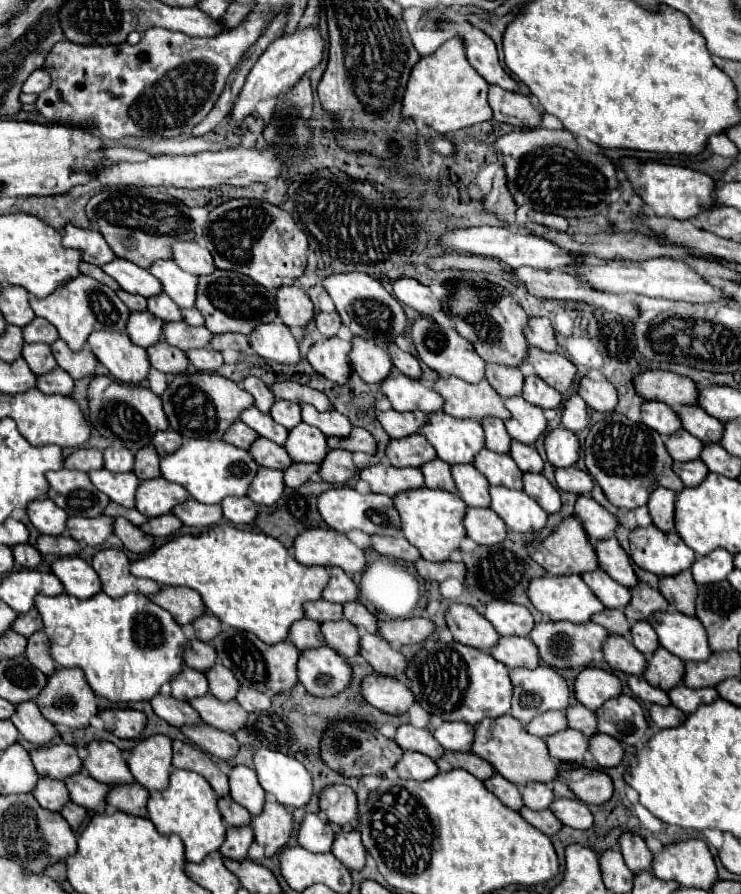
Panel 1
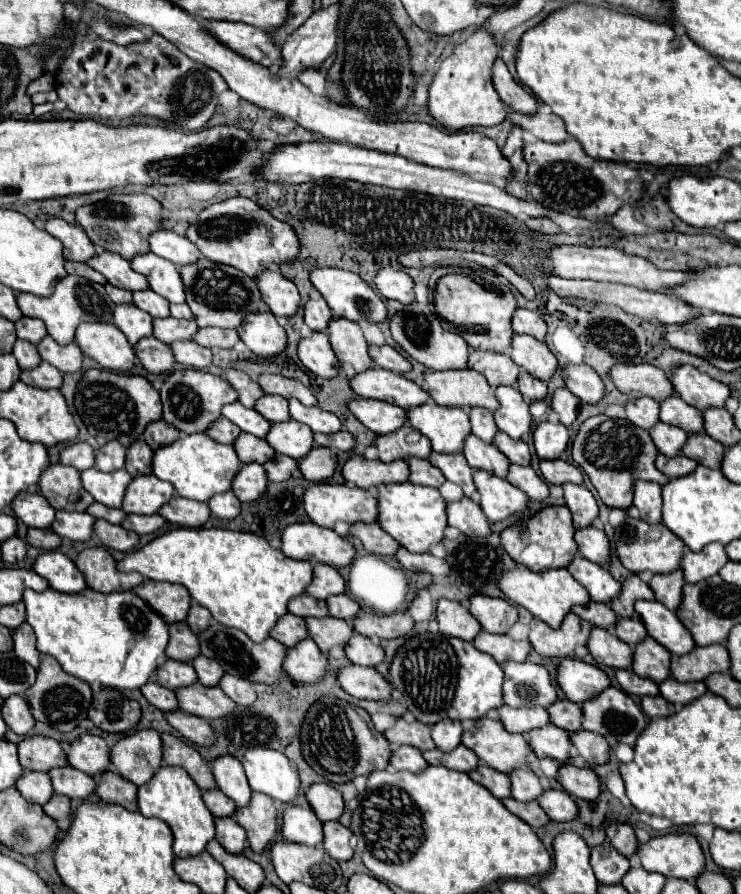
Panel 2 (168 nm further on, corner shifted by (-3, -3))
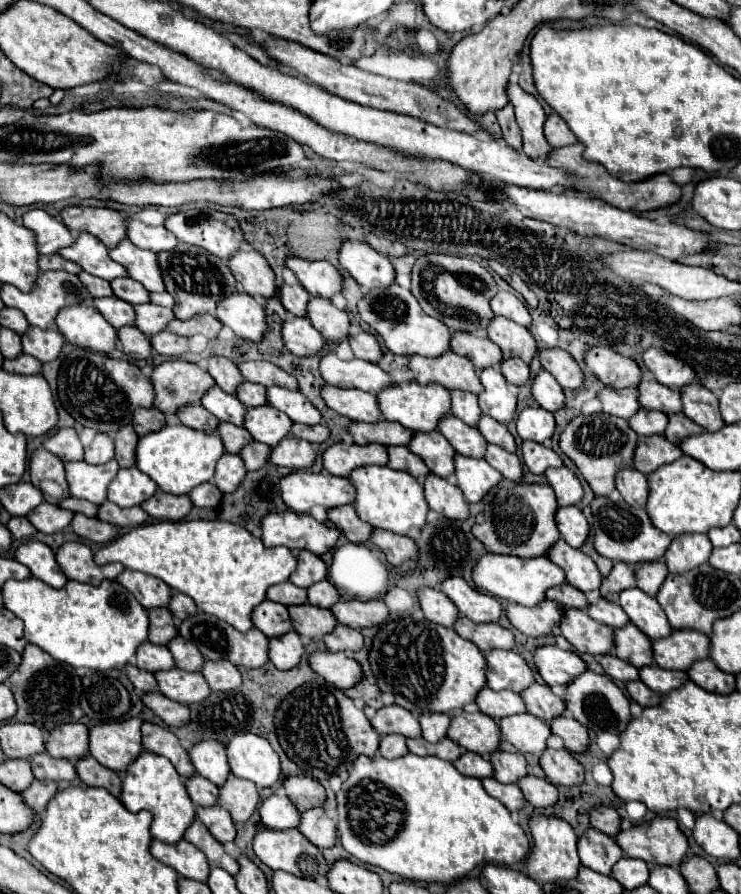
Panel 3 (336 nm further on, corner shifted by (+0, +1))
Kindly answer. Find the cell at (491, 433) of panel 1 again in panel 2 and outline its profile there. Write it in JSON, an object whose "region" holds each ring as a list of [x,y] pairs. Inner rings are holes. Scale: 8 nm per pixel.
{"region":[[[472,407],[472,409],[468,409],[468,417],[470,417],[472,433],[476,437],[480,437],[482,441],[492,443],[496,431],[498,431],[498,427],[496,427],[496,423],[492,419],[492,411],[480,409],[480,407]]]}

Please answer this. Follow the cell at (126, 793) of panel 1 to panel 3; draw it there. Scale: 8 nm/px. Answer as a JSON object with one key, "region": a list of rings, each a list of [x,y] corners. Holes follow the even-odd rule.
{"region":[[[87,755],[75,763],[79,779],[89,787],[103,787],[113,797],[121,797],[121,779],[115,771],[105,769],[101,763],[97,763],[95,757]]]}

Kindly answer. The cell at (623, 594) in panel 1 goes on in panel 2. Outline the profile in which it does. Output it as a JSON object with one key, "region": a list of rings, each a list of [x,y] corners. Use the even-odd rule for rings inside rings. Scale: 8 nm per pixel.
{"region":[[[576,555],[566,569],[588,591],[592,601],[610,603],[612,597],[616,597],[620,593],[620,583],[608,573],[608,569],[604,569],[596,563],[590,563],[588,559],[584,559],[580,555]]]}

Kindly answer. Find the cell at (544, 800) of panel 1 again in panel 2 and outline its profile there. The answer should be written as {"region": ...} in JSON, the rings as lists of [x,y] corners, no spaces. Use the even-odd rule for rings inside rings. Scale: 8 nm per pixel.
{"region":[[[522,767],[522,769],[514,769],[514,773],[510,773],[510,783],[512,783],[512,797],[518,801],[534,801],[544,789],[538,783],[538,777],[534,775],[534,771]]]}

